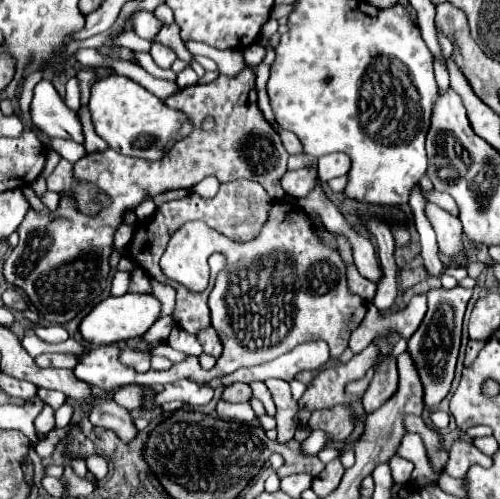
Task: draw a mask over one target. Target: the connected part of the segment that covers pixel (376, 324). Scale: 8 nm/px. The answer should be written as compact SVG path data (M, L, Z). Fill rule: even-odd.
M415 295L405 309L399 309L395 313L383 313L377 311L377 307L371 303L367 307L367 315L361 321L361 325L351 333L349 347L355 353L361 353L367 345L375 343L377 339L387 339L391 335L399 335L403 339L409 339L413 331L421 325L425 313L427 313L427 297Z

